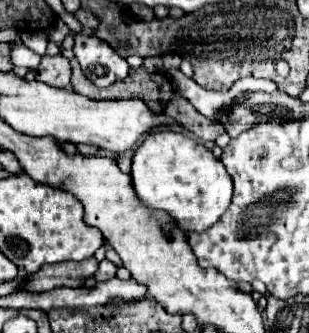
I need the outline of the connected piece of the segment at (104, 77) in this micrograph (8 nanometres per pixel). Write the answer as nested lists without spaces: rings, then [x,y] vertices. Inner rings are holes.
[[[74,34],[74,56],[80,62],[84,76],[98,88],[106,88],[118,80],[124,80],[130,70],[128,62],[96,36]]]

